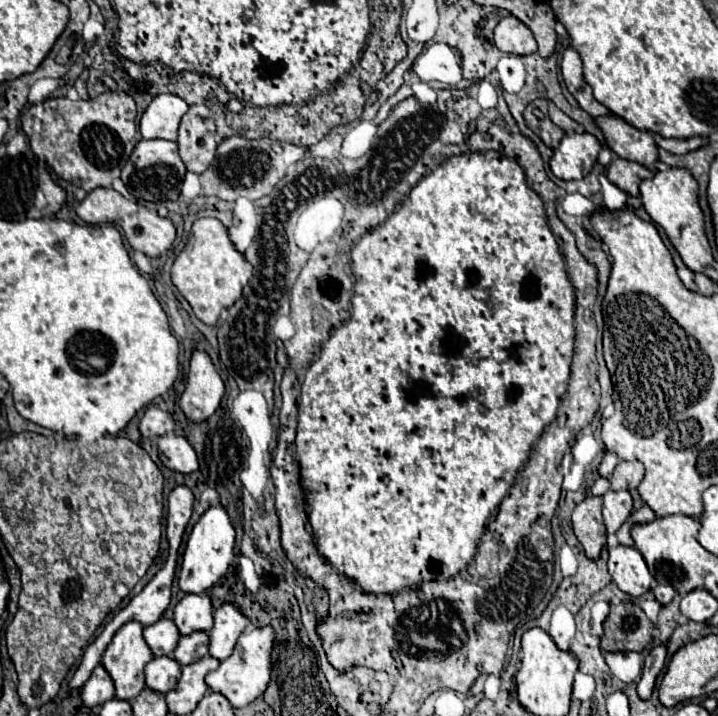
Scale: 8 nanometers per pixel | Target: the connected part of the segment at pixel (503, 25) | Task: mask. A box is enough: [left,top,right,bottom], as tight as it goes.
[494,16,536,56]

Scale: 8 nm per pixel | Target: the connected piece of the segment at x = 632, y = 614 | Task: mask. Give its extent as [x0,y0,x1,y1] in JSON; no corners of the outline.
[600,600,654,652]

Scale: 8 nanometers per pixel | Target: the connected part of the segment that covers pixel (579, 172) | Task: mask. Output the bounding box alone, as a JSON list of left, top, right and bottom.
[550,134,600,180]

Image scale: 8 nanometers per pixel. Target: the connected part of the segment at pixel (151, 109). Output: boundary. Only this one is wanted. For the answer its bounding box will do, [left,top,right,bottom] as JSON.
[140,94,188,140]

